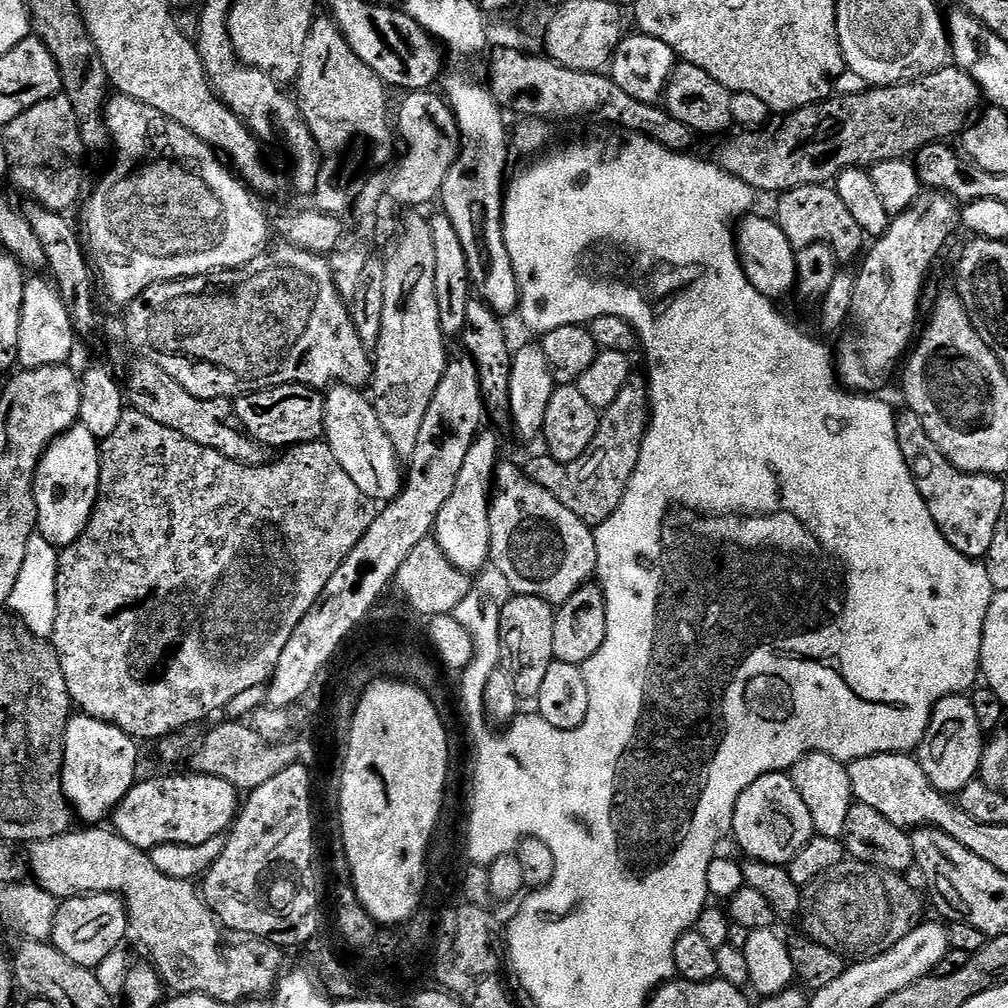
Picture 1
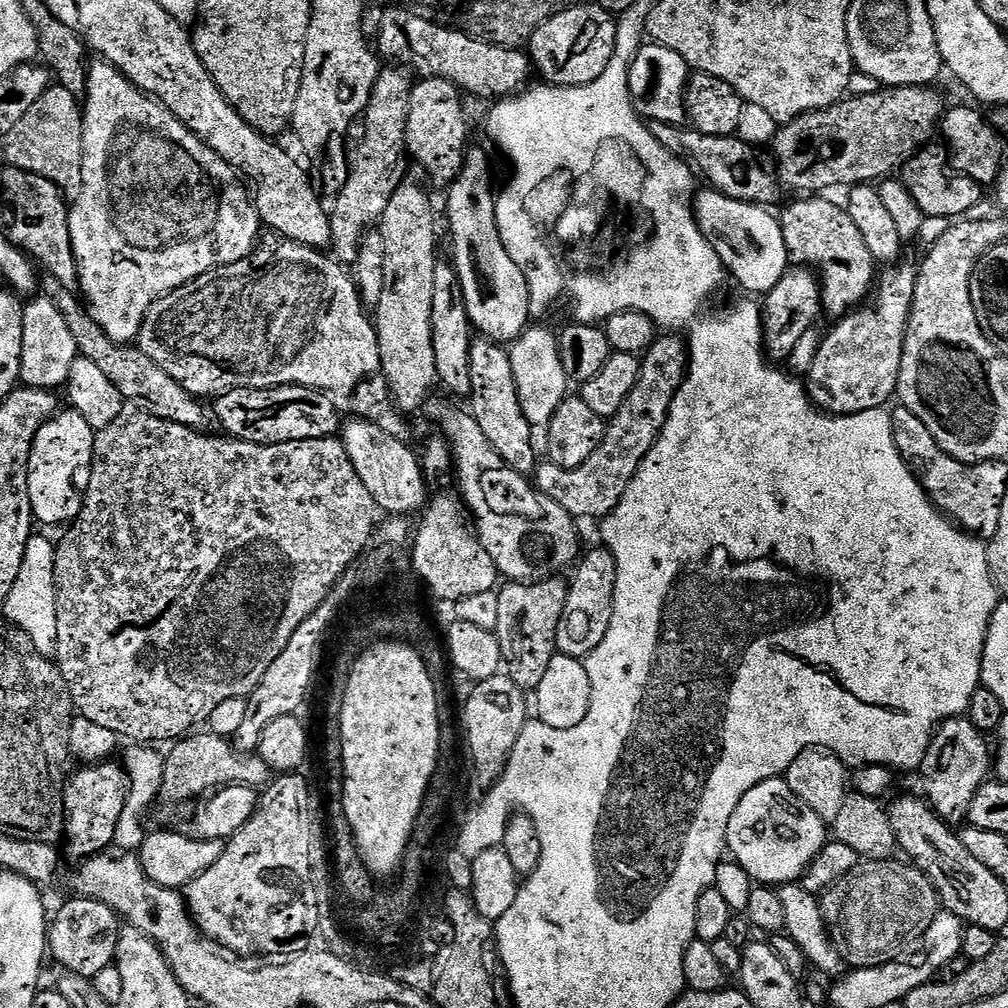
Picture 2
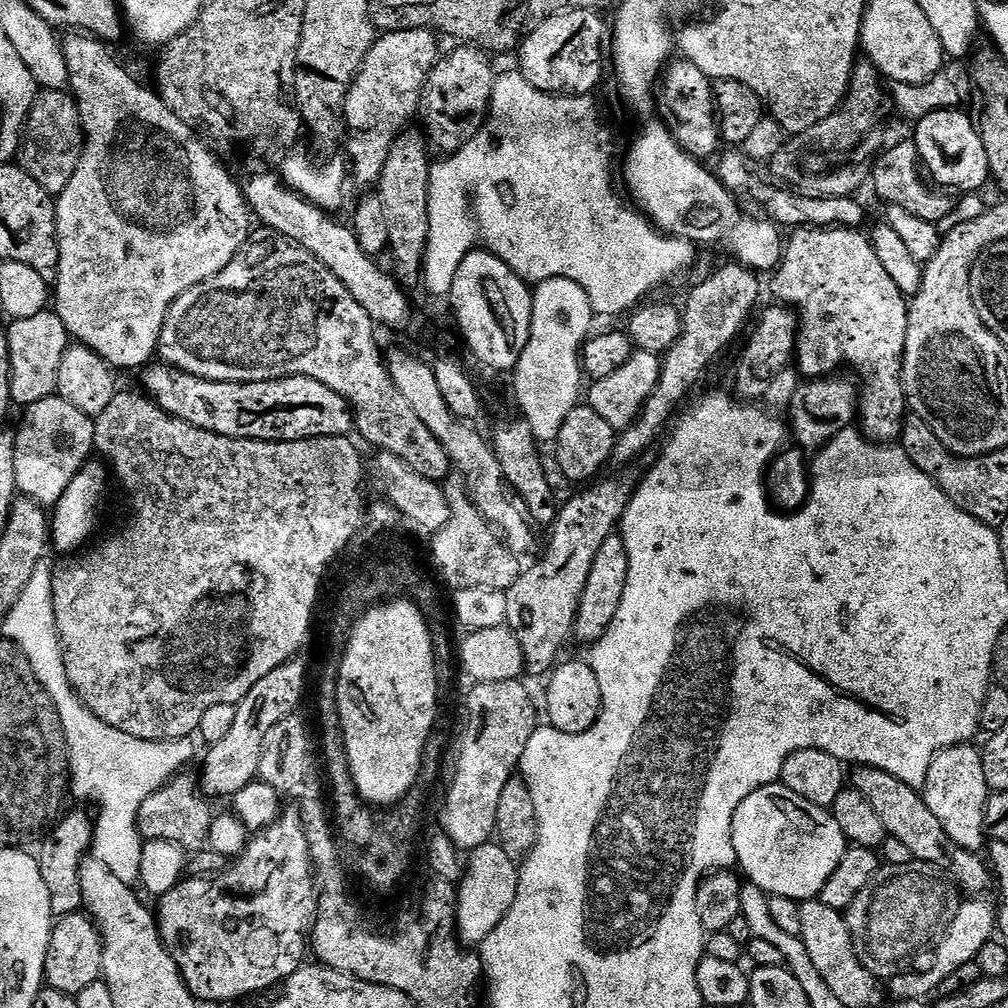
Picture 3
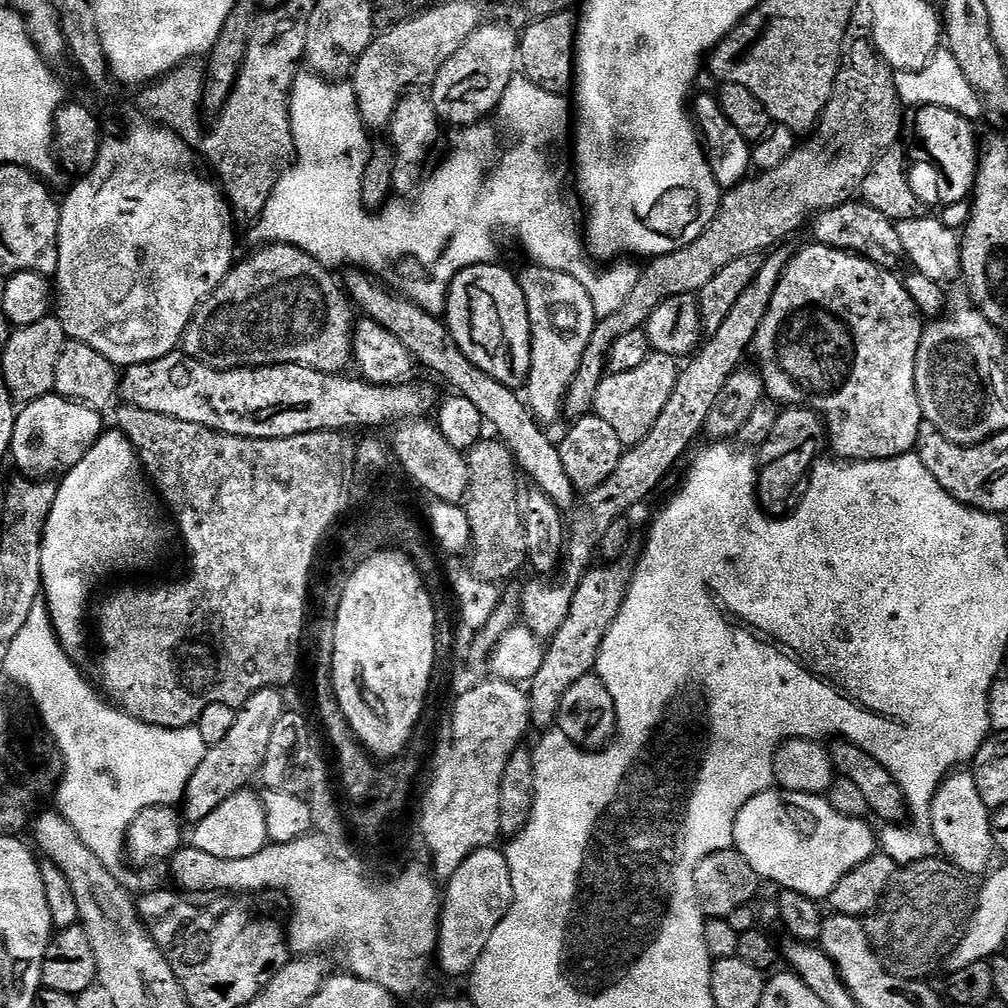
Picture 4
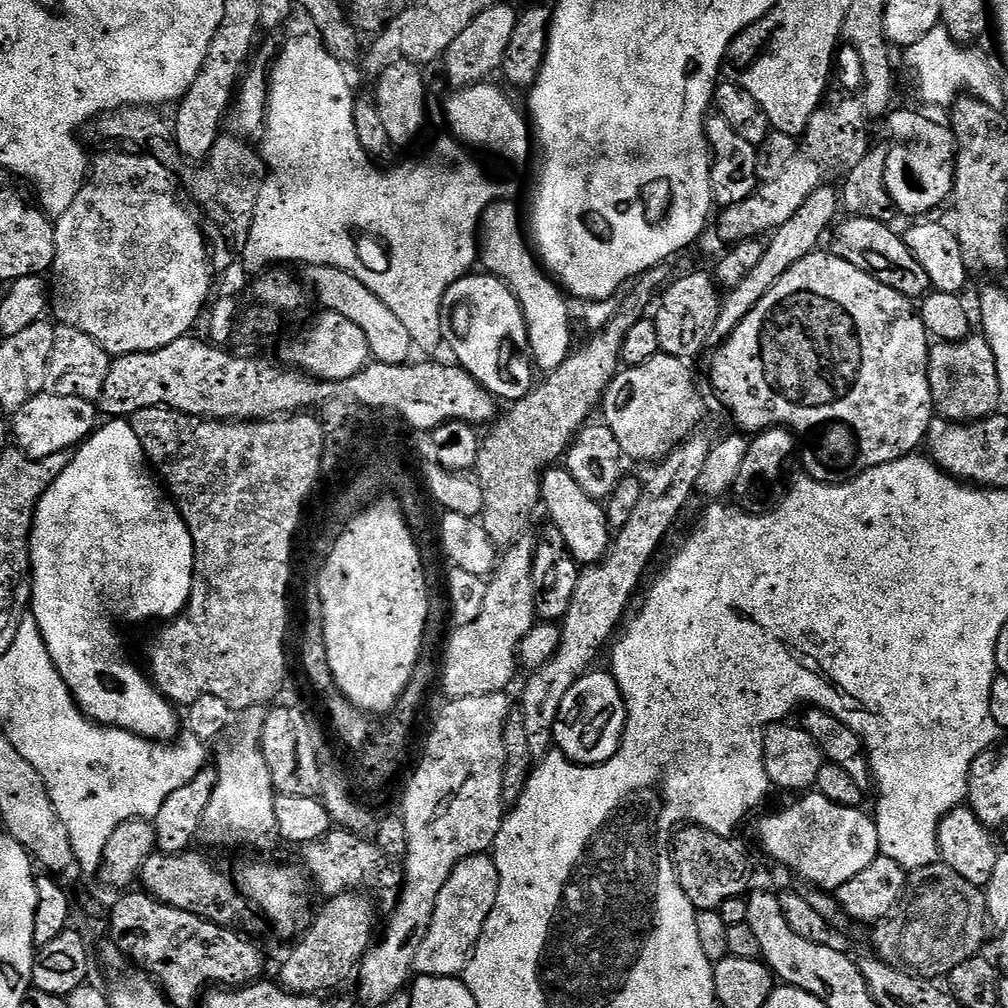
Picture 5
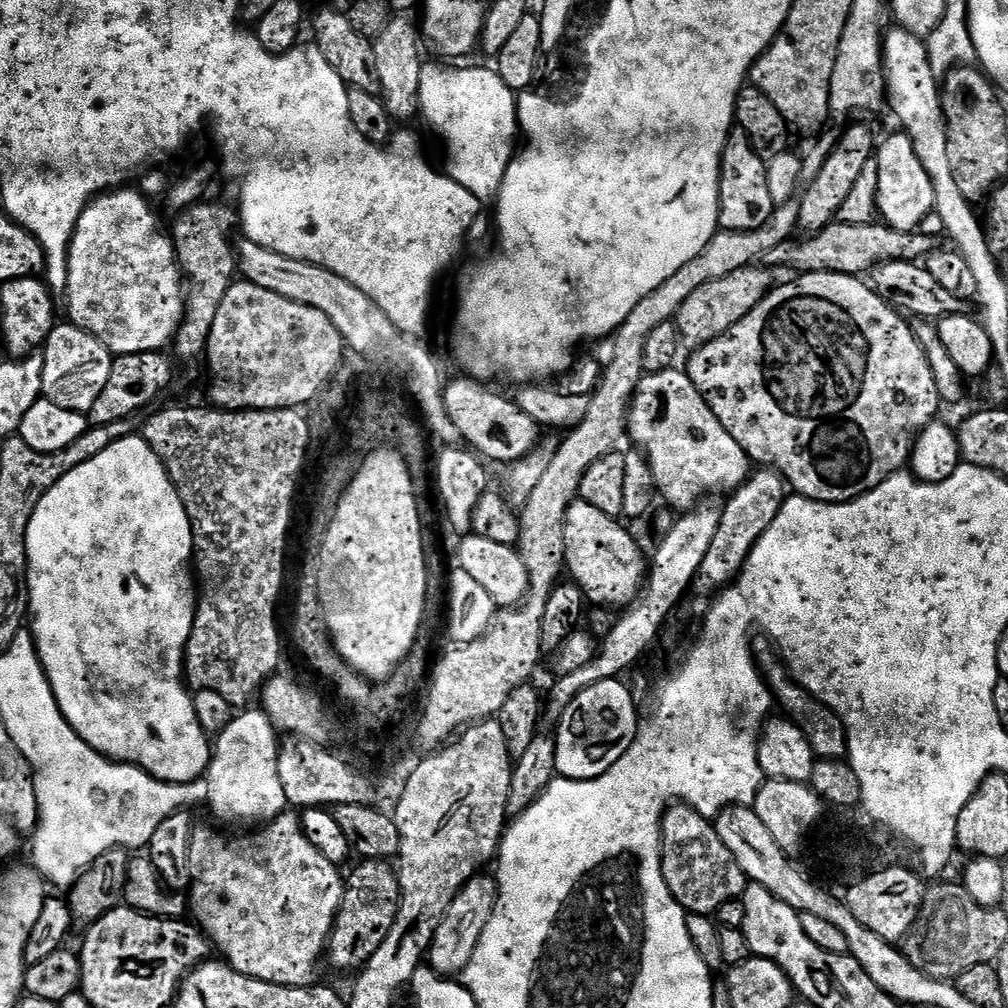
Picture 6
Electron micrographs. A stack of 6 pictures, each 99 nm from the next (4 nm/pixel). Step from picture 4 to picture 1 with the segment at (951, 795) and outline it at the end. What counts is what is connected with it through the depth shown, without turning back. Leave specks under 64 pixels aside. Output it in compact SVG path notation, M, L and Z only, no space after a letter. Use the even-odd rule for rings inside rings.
M967 695L944 696L936 703L926 734L920 740L918 759L926 778L945 794L958 794L969 782L977 779L984 753L986 734L974 718L974 706Z

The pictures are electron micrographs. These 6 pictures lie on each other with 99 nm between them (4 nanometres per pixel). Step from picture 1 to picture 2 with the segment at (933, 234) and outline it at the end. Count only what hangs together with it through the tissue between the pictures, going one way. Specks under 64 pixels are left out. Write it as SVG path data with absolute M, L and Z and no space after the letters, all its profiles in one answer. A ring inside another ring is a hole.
M904 263L885 267L879 273L870 300L872 308L864 306L849 312L833 323L836 325L832 333L823 337L821 350L806 375L808 395L819 411L827 412L829 416L849 416L885 407L889 403L887 400L897 395L918 271L915 263Z

